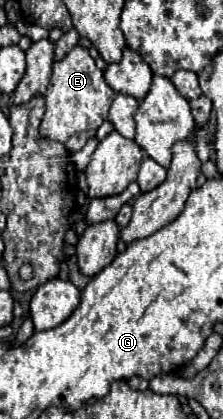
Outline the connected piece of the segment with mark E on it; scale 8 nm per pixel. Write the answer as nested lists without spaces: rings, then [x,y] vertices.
[[[73,47],[61,61],[53,63],[51,83],[45,93],[45,117],[41,121],[41,135],[49,141],[63,143],[71,153],[79,151],[89,137],[97,133],[109,115],[109,107],[117,93],[105,83],[103,71],[97,69],[87,47]]]

